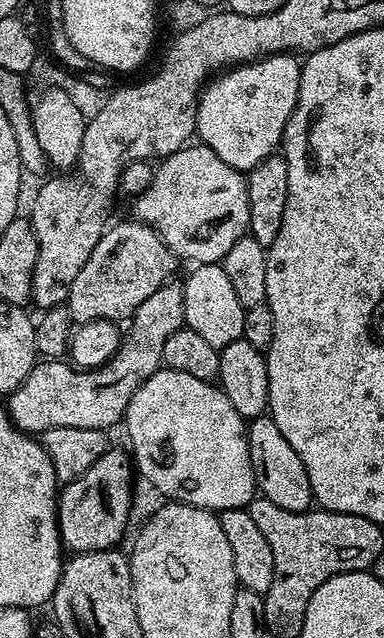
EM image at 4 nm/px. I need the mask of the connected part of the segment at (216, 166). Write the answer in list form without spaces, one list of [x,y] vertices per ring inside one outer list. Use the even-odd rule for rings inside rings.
[[[201,142],[191,143],[189,146],[182,148],[178,152],[173,152],[171,156],[165,157],[165,159],[155,167],[152,186],[148,186],[148,190],[144,190],[144,194],[137,196],[133,201],[133,204],[133,215],[141,220],[143,224],[149,224],[150,227],[158,233],[158,237],[173,250],[175,257],[177,257],[179,261],[194,260],[190,262],[193,262],[195,265],[219,263],[226,257],[228,250],[232,250],[232,246],[236,246],[238,239],[247,235],[250,231],[250,223],[248,222],[248,186],[246,185],[246,176],[243,175],[243,173],[238,172],[232,166],[228,166],[228,162],[224,162],[224,158],[220,158],[209,146]]]

